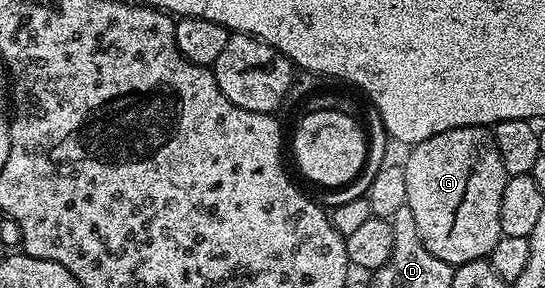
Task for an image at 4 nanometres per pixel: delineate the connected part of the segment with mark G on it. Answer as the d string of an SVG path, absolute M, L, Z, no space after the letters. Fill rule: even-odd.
M462 127L437 133L425 141L414 144L407 155L407 163L402 164L405 173L405 193L407 205L417 221L417 233L433 257L452 265L486 260L493 245L503 235L501 229L501 193L505 193L508 181L505 165L501 165L501 153L497 153L495 136L486 127Z

